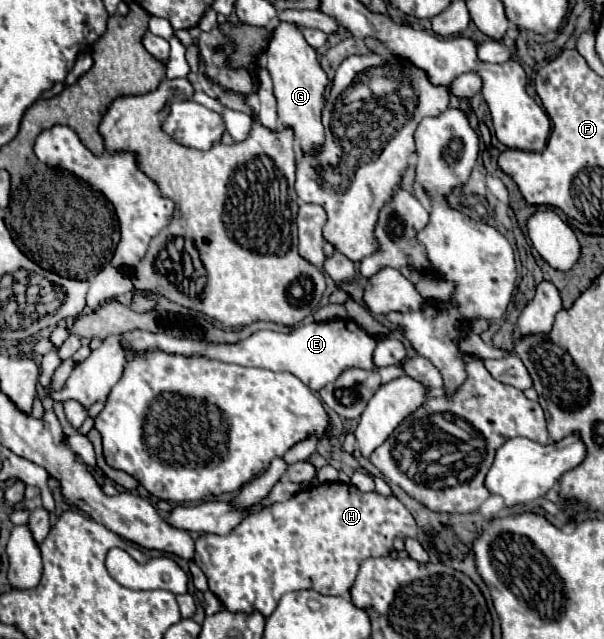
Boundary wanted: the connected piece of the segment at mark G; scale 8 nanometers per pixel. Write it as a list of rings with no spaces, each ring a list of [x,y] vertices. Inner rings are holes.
[[[281,22],[273,30],[273,36],[267,48],[267,72],[275,84],[279,122],[283,124],[283,128],[293,130],[293,136],[299,140],[301,152],[305,156],[317,156],[325,140],[321,110],[325,106],[323,94],[329,80],[317,60],[317,52],[305,42],[301,30],[295,24]]]

